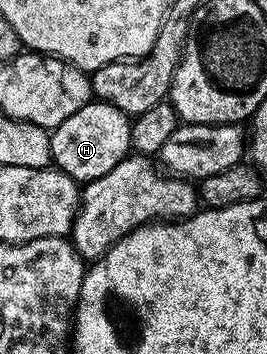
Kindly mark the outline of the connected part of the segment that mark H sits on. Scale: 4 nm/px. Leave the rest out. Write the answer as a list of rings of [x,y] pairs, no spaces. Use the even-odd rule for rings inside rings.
[[[96,99],[79,107],[71,119],[63,119],[57,129],[49,135],[52,164],[78,183],[88,183],[107,175],[122,161],[130,156],[133,144],[133,126],[130,114],[119,111],[119,107],[108,105]]]

